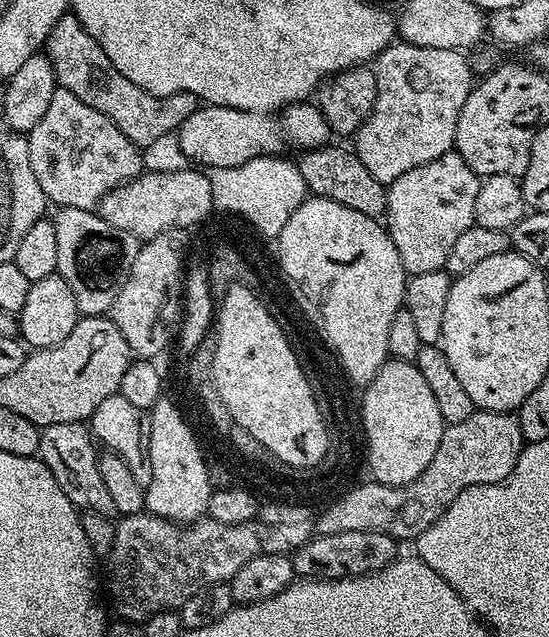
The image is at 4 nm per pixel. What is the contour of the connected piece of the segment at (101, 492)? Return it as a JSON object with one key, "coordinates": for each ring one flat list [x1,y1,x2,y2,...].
{"coordinates":[[84,423,49,424,39,431,37,457,40,462,45,464,45,468,49,468,49,472,53,472,53,480,57,480,57,484,61,484,61,492,65,492,65,496,69,496,69,500,75,505,76,510,114,519,116,513,113,508,113,499,105,485,105,476,101,476,99,456,97,443]]}

